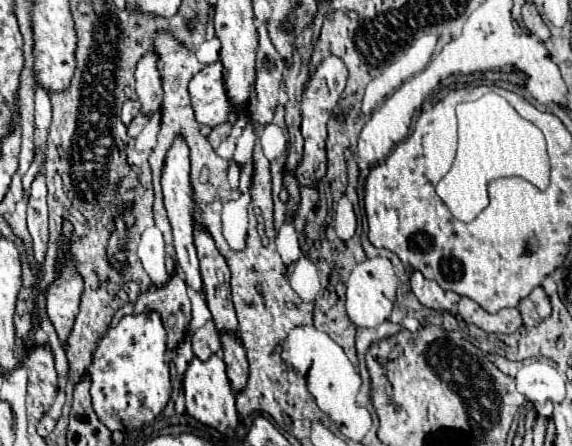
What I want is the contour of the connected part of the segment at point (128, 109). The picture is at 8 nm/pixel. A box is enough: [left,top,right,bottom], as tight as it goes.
[122,100,140,126]

